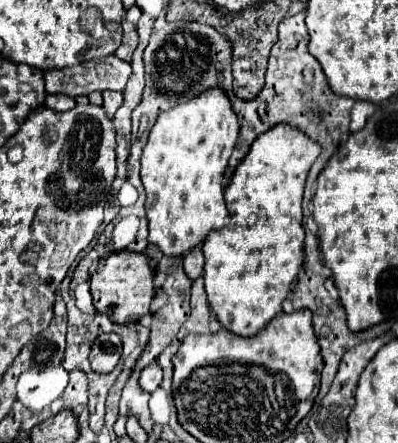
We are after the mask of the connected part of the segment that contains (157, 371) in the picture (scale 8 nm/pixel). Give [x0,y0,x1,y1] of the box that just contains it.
[139,362,163,392]

